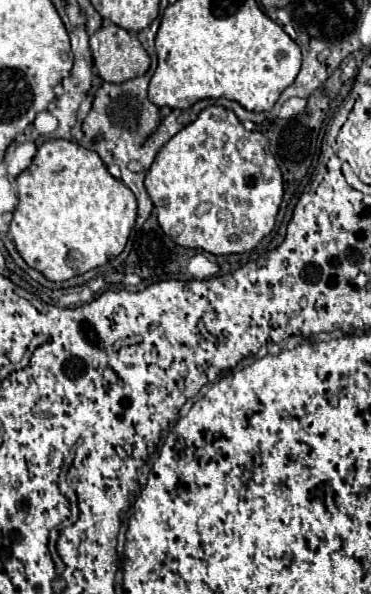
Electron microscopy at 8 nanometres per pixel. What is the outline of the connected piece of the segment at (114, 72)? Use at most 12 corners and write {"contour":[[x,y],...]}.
{"contour":[[118,25],[90,37],[98,75],[124,83],[144,75],[150,57]]}

